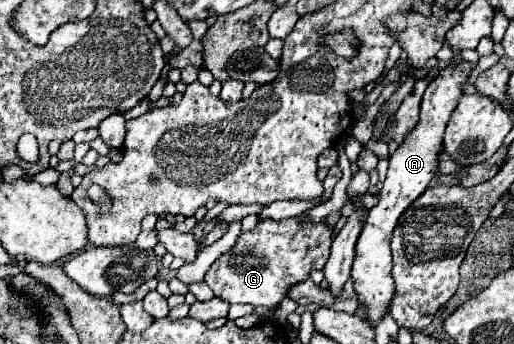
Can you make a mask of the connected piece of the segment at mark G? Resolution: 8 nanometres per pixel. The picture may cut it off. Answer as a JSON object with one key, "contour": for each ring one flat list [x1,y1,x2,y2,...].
{"contour":[[305,214,295,218,285,218,285,220,259,220,253,230,243,232,237,238,235,246,229,252,225,252,225,256,217,258,211,264,205,280,207,280,207,286,213,290,213,294,219,296,221,300,227,300,229,304,277,308,293,284,307,280,313,270,323,270,329,258,331,242,333,242,333,228,329,228,325,220,321,224,313,224,313,220,305,220]]}

